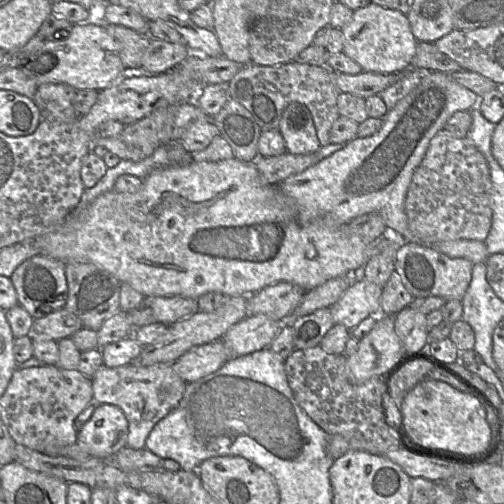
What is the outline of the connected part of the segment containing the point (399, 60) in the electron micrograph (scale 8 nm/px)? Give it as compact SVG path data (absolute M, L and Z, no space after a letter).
M370 3L355 10L341 31L344 37L343 53L359 64L364 72L390 74L410 68L418 41L406 14Z

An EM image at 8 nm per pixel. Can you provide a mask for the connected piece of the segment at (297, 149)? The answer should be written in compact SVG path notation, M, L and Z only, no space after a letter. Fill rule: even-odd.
M291 102L286 106L280 118L279 132L288 153L311 154L321 147L311 113L301 103Z

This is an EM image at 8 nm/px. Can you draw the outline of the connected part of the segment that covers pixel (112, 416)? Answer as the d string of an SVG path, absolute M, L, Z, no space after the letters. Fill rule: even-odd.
M98 404L77 435L77 444L101 459L113 458L127 446L129 423L124 412L111 404Z

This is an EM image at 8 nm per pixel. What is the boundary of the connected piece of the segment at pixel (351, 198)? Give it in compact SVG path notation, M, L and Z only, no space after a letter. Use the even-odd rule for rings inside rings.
M424 73L417 87L388 110L378 132L365 138L355 138L344 147L307 168L291 175L278 184L290 198L302 221L331 218L341 224L363 214L375 212L383 218L387 231L398 241L433 247L452 257L465 258L473 264L486 262L490 255L484 241L451 240L424 243L409 228L405 213L405 197L416 168L423 160L431 139L444 129L447 120L458 111L470 111L479 103L479 97L459 85L448 73Z

